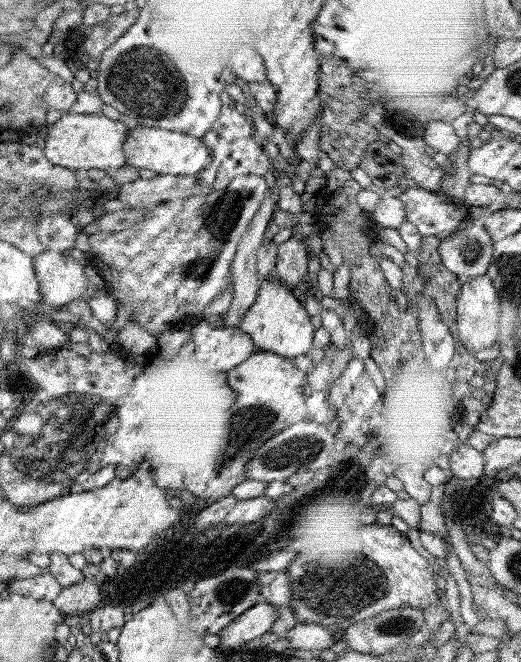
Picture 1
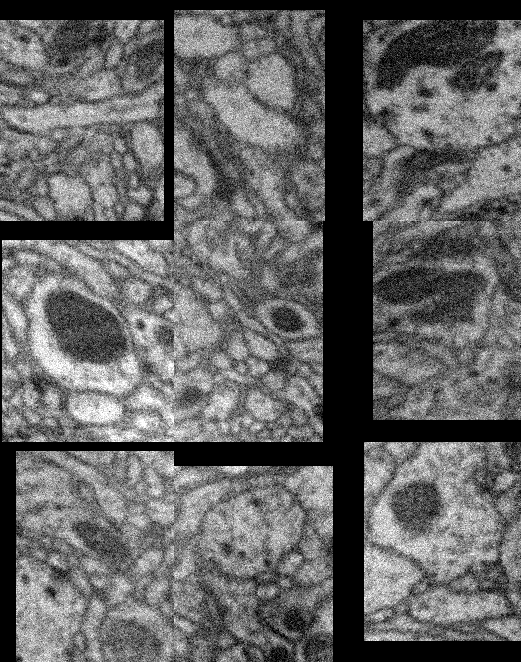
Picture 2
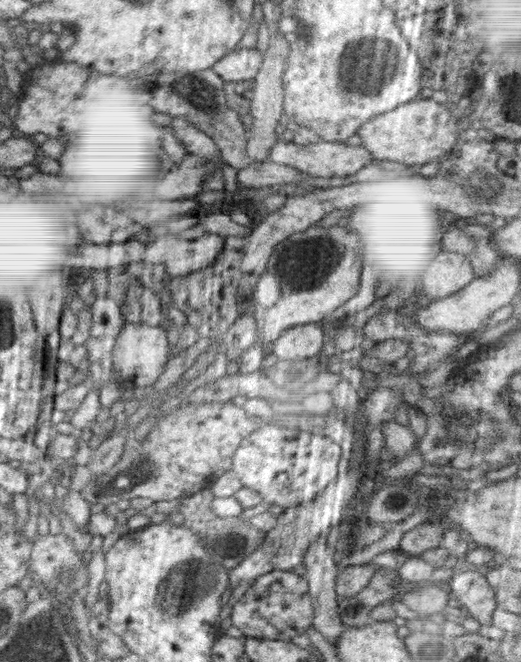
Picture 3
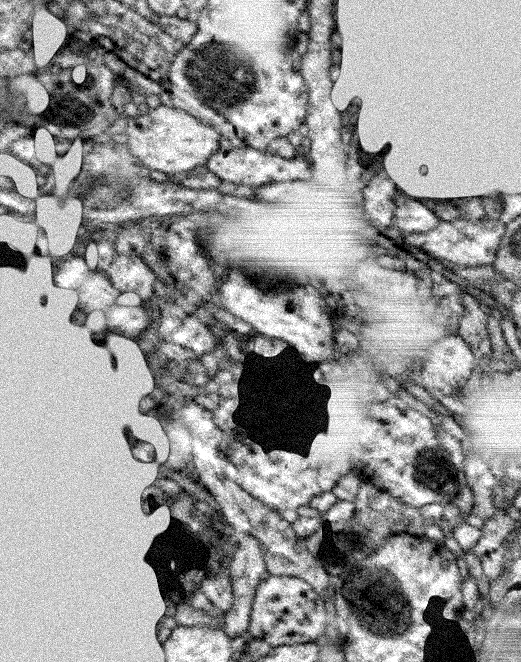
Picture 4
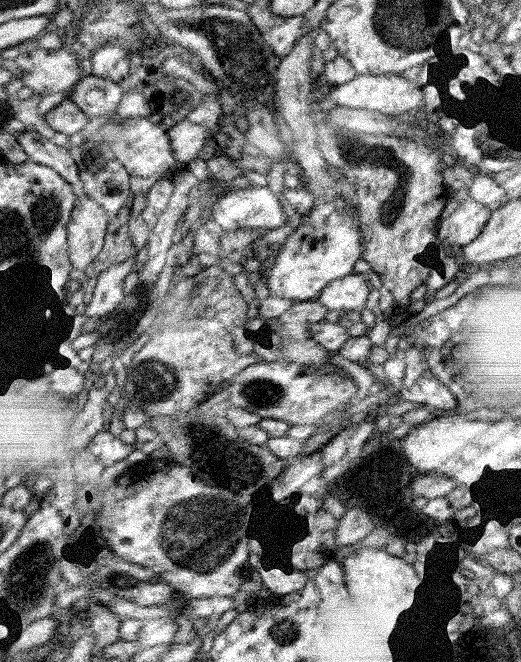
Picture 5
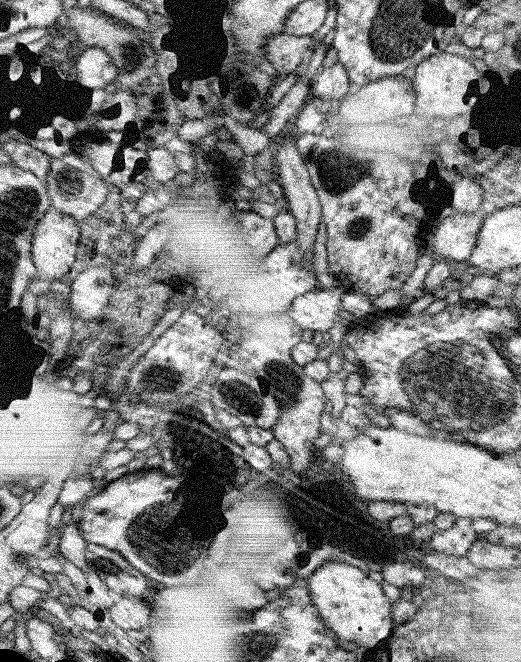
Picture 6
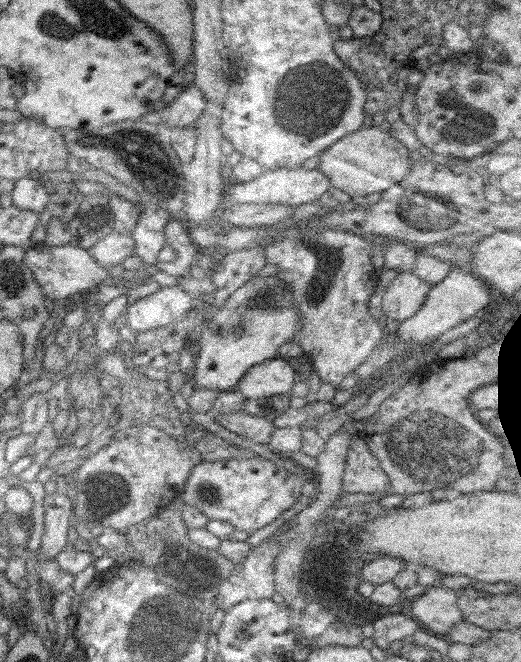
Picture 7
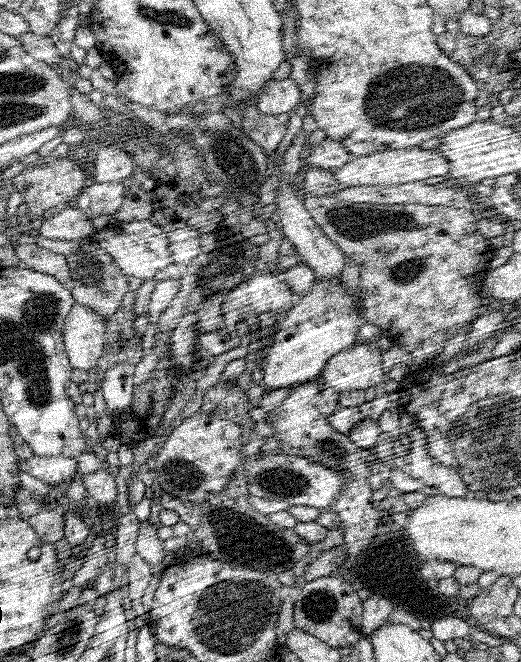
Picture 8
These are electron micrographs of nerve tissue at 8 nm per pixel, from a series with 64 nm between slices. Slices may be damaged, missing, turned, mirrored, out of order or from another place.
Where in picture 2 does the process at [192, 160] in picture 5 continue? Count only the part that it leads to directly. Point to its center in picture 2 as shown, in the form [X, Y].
[22, 49]

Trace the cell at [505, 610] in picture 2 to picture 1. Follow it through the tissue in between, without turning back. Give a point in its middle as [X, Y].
[163, 152]

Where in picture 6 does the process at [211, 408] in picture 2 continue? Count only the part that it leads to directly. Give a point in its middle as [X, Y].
[457, 541]

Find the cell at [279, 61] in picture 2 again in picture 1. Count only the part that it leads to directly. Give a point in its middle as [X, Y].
[59, 280]

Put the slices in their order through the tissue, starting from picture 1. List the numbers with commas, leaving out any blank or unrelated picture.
1, 6, 8, 5, 7, 4, 3, 2

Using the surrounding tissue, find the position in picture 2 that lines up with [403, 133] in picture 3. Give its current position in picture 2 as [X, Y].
[373, 584]

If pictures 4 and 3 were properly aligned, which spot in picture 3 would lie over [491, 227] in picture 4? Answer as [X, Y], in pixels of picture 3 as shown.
[86, 209]

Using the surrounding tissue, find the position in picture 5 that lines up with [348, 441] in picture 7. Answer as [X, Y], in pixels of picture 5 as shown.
[411, 352]

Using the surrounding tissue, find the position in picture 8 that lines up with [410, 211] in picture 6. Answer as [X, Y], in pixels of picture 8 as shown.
[466, 253]

